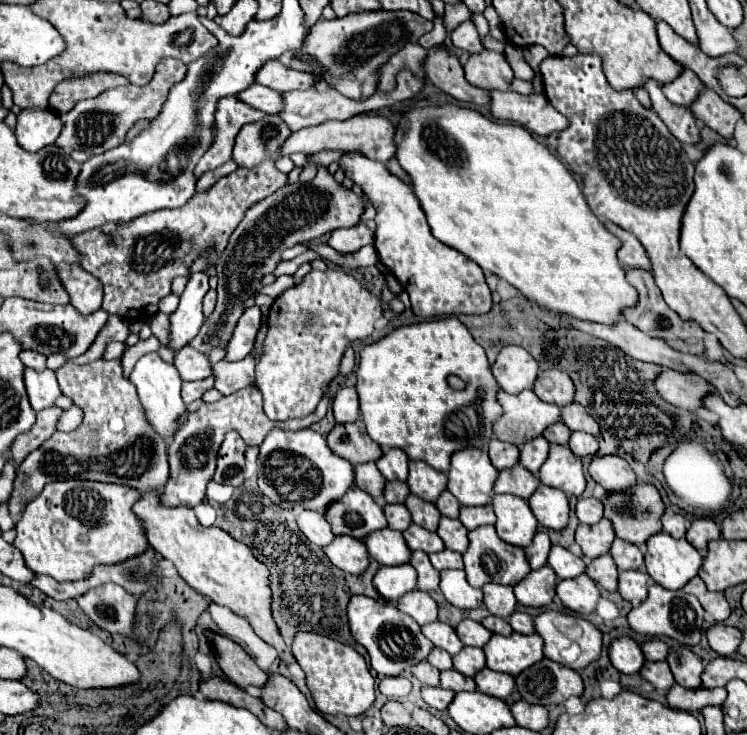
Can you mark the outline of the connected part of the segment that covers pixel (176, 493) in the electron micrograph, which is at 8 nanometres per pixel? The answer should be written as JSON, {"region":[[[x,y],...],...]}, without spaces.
{"region":[[[249,385],[229,397],[221,397],[215,403],[201,403],[201,407],[195,413],[189,413],[187,421],[179,427],[179,433],[175,433],[173,441],[169,443],[169,465],[171,465],[171,475],[169,481],[165,485],[165,493],[161,497],[163,505],[167,507],[179,507],[179,505],[187,505],[187,507],[195,507],[197,503],[203,501],[205,497],[205,487],[213,477],[215,471],[215,459],[217,459],[217,451],[223,443],[225,433],[229,431],[237,431],[245,445],[261,445],[263,437],[273,429],[283,425],[283,429],[289,431],[297,431],[303,427],[311,427],[313,423],[321,421],[327,413],[327,397],[323,397],[317,405],[317,409],[301,419],[291,419],[291,421],[283,421],[283,423],[275,423],[271,419],[267,419],[263,405],[261,405],[261,393],[255,385]]]}

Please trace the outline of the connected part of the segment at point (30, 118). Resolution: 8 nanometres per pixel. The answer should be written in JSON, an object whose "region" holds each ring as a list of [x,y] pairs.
{"region":[[[23,109],[17,115],[17,143],[35,153],[47,145],[53,145],[61,133],[61,119],[51,109]]]}

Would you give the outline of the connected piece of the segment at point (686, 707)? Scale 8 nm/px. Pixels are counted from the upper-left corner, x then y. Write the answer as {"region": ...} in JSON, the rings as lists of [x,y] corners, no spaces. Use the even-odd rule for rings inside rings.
{"region":[[[671,685],[667,691],[667,703],[673,709],[681,711],[701,711],[707,705],[723,705],[727,691],[723,687],[715,689],[683,689],[681,685]]]}

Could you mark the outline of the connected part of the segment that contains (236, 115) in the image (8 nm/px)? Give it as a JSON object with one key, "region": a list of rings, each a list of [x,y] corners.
{"region":[[[227,95],[219,99],[219,111],[215,113],[215,143],[197,163],[197,177],[229,161],[239,129],[245,123],[259,121],[261,117],[267,117],[267,113],[245,105],[237,95]]]}

